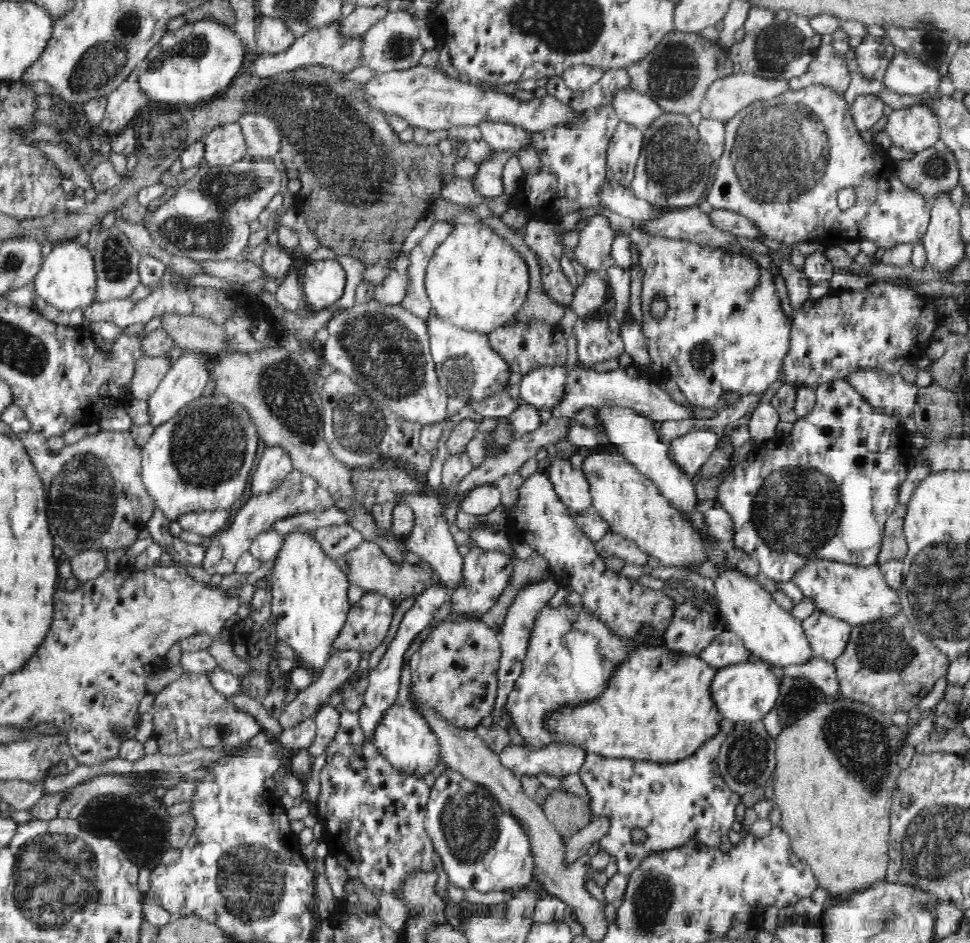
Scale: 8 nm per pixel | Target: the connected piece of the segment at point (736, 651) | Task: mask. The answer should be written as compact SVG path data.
M732 630L722 632L699 656L717 669L753 659L751 650L744 646L742 638Z

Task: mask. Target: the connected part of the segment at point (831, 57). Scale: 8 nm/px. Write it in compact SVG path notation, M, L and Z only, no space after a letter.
M822 44L816 60L810 64L810 70L805 75L791 79L792 88L801 89L809 85L824 85L839 93L850 88L850 72L846 61L836 55L831 44Z

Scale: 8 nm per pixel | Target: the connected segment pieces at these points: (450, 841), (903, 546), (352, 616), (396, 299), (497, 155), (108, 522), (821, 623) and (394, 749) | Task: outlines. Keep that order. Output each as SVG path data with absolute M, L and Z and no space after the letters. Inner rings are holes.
M447 768L436 777L430 787L425 814L425 828L433 842L433 849L442 862L442 868L456 886L464 890L477 890L484 894L489 892L516 891L530 887L535 883L534 863L530 854L530 843L520 827L520 823L502 813L485 788L463 778L461 774Z
M898 504L893 515L886 520L884 538L878 554L878 565L892 558L902 558L907 552L907 542L903 531L903 521L906 520L907 505Z
M366 592L363 603L351 607L342 632L334 640L334 648L373 652L384 642L394 610L393 601L386 596Z
M400 254L397 257L397 264L390 275L378 286L375 286L374 298L382 306L398 305L404 298L406 285L408 285L408 257Z
M495 151L488 162L478 164L478 174L472 178L472 181L481 196L496 198L496 196L504 195L506 190L502 180L502 168L511 157L512 154L509 152Z
M100 430L94 435L84 436L74 444L64 445L52 451L47 438L42 434L30 431L18 434L32 464L38 471L45 488L49 531L53 536L53 544L62 549L63 558L72 558L80 552L94 550L94 553L116 552L120 548L128 548L138 540L138 532L146 530L148 518L155 509L141 478L141 452L129 431Z
M818 607L801 621L801 625L810 641L814 656L830 662L842 654L853 627L845 620L824 613Z
M396 704L388 710L387 716L377 729L376 737L375 746L378 751L394 770L401 771L404 776L423 779L426 774L436 770L440 760L443 760L438 735L434 733L424 716L406 705Z

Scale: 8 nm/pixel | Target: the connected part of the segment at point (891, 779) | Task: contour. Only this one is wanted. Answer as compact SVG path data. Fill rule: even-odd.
M840 696L829 698L826 702L817 704L812 712L806 714L798 722L792 722L783 728L774 744L776 746L775 760L777 761L774 772L774 798L782 817L779 827L789 836L794 854L812 869L817 885L830 894L830 898L842 901L856 892L864 892L864 890L874 887L874 884L886 881L890 860L888 856L889 817L894 800L894 789L902 769L897 762L898 752L904 744L902 728L894 725L889 715L879 712L869 705Z

